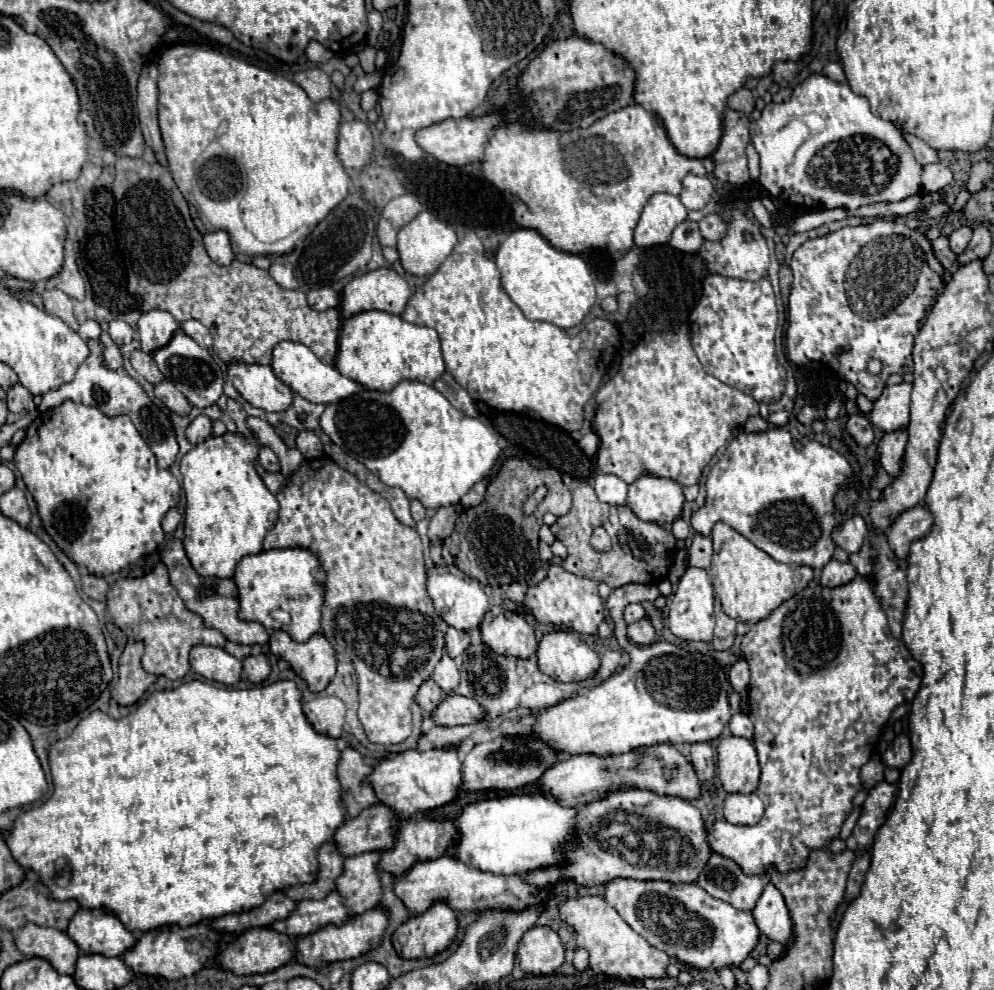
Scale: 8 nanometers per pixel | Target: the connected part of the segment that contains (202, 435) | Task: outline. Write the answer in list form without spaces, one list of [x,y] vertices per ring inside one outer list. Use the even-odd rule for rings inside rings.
[[[204,415],[196,417],[196,419],[188,425],[188,429],[186,429],[186,439],[188,439],[190,443],[194,443],[194,445],[202,443],[202,441],[208,439],[210,435],[212,435],[212,421],[210,421],[208,417],[204,417]]]

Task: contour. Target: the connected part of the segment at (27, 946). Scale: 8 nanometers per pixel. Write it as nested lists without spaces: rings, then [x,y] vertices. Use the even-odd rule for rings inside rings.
[[[24,925],[16,933],[16,945],[26,957],[44,957],[48,959],[56,971],[74,973],[76,959],[80,955],[78,945],[68,937],[66,931],[58,931],[52,927]]]

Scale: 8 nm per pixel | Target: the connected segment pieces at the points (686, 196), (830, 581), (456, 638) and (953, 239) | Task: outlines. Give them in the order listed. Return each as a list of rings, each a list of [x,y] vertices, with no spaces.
[[[686,175],[682,181],[684,189],[680,193],[680,201],[688,211],[698,211],[702,209],[710,197],[712,197],[712,183],[708,177],[698,177],[698,175]]]
[[[832,559],[824,569],[822,569],[822,585],[824,587],[840,587],[856,577],[856,569],[852,563],[840,563]]]
[[[448,627],[448,631],[446,631],[446,653],[450,657],[458,657],[460,653],[466,651],[468,645],[470,645],[470,635],[466,631],[458,631],[454,627]]]
[[[964,225],[964,227],[956,229],[956,231],[948,237],[948,239],[950,239],[950,249],[952,249],[956,255],[960,255],[960,253],[966,249],[970,237],[972,237],[972,227]]]

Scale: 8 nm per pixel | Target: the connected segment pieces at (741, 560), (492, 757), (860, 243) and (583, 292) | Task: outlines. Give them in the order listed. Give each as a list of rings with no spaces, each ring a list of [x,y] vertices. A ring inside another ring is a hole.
[[[716,523],[712,527],[712,541],[714,541],[714,557],[708,569],[716,597],[722,601],[722,609],[728,617],[744,623],[756,623],[768,617],[776,607],[784,601],[800,593],[804,585],[812,579],[810,567],[794,567],[786,563],[774,561],[768,553],[758,549],[738,531],[734,531],[726,523]]]
[[[534,733],[500,735],[492,741],[478,743],[464,759],[464,791],[514,791],[528,783],[536,783],[546,769],[558,763],[558,755],[558,751],[548,747],[546,741],[534,737]]]
[[[876,219],[868,225],[842,227],[824,237],[804,241],[792,255],[792,289],[788,299],[786,353],[796,365],[822,361],[830,365],[842,379],[850,381],[858,393],[876,401],[884,389],[888,375],[912,371],[912,345],[920,329],[920,319],[944,289],[942,265],[932,253],[930,241],[902,221]],[[868,359],[882,361],[882,373],[872,375],[866,369]]]
[[[536,229],[511,231],[506,241],[498,247],[494,263],[500,271],[502,289],[528,319],[548,321],[566,330],[595,319],[591,319],[591,316],[605,313],[601,308],[602,300],[607,296],[617,296],[618,293],[613,282],[601,280],[596,274],[595,281],[592,281],[592,273],[580,255],[558,251]]]

